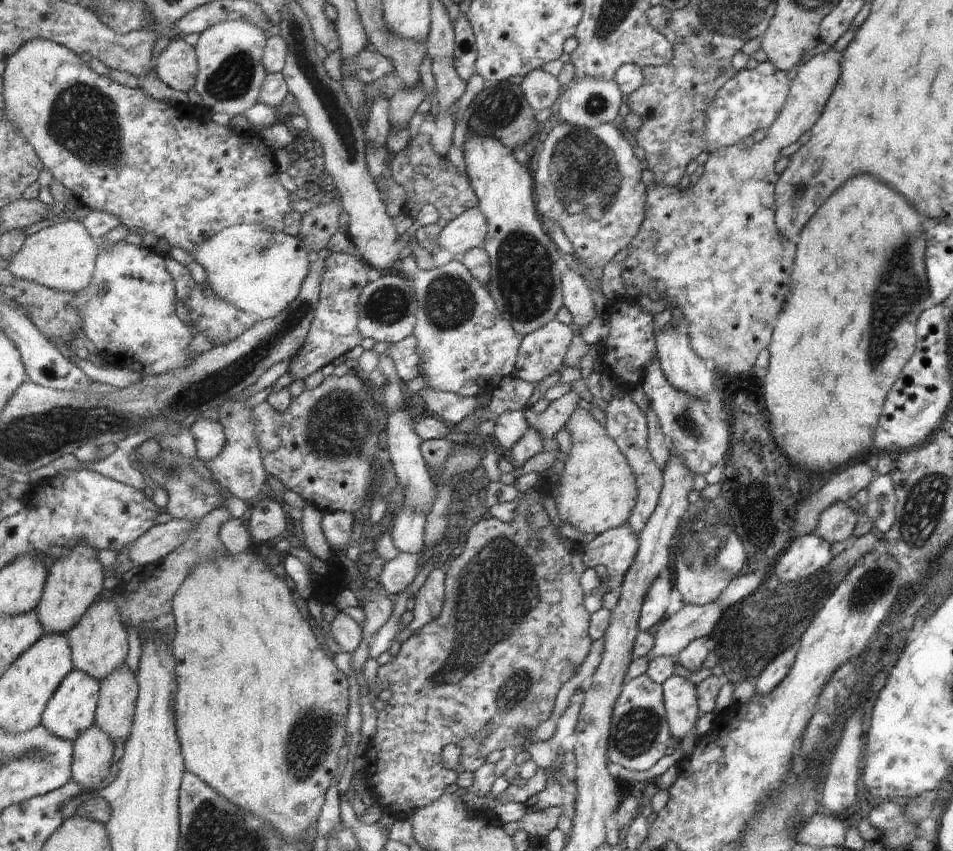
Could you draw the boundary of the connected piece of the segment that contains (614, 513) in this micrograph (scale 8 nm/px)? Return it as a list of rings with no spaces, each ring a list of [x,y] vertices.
[[[576,407],[570,411],[567,429],[572,437],[572,448],[565,460],[565,470],[560,482],[560,494],[556,498],[557,517],[565,524],[571,524],[575,530],[585,532],[585,534],[594,532],[600,535],[608,530],[626,525],[639,502],[638,479],[635,478],[635,472],[626,455],[622,450],[619,450],[618,443],[611,438],[606,426],[602,426],[595,420],[593,414],[588,410]]]

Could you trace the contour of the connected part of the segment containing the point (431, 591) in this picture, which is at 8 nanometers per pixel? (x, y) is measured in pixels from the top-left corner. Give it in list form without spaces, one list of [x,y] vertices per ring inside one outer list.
[[[446,568],[432,570],[425,578],[424,585],[414,596],[415,605],[411,610],[413,618],[398,635],[401,644],[441,616],[446,599],[446,578]]]

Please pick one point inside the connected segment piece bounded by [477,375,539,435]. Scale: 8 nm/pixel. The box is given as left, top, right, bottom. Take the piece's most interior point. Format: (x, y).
(512, 396)

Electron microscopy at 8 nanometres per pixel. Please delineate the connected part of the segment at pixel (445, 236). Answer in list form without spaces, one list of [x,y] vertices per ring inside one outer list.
[[[480,206],[466,210],[451,224],[447,224],[439,237],[439,246],[451,252],[458,260],[472,248],[483,248],[489,234],[487,219]]]

